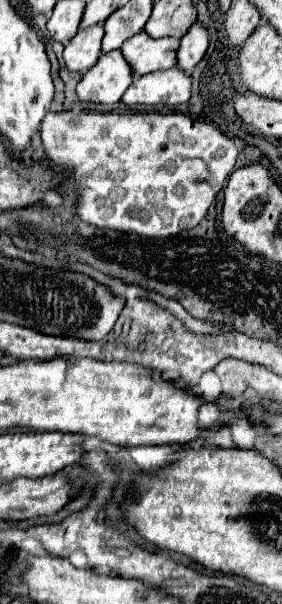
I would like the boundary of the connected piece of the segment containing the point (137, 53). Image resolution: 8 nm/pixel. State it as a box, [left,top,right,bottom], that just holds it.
[122,31,180,75]

